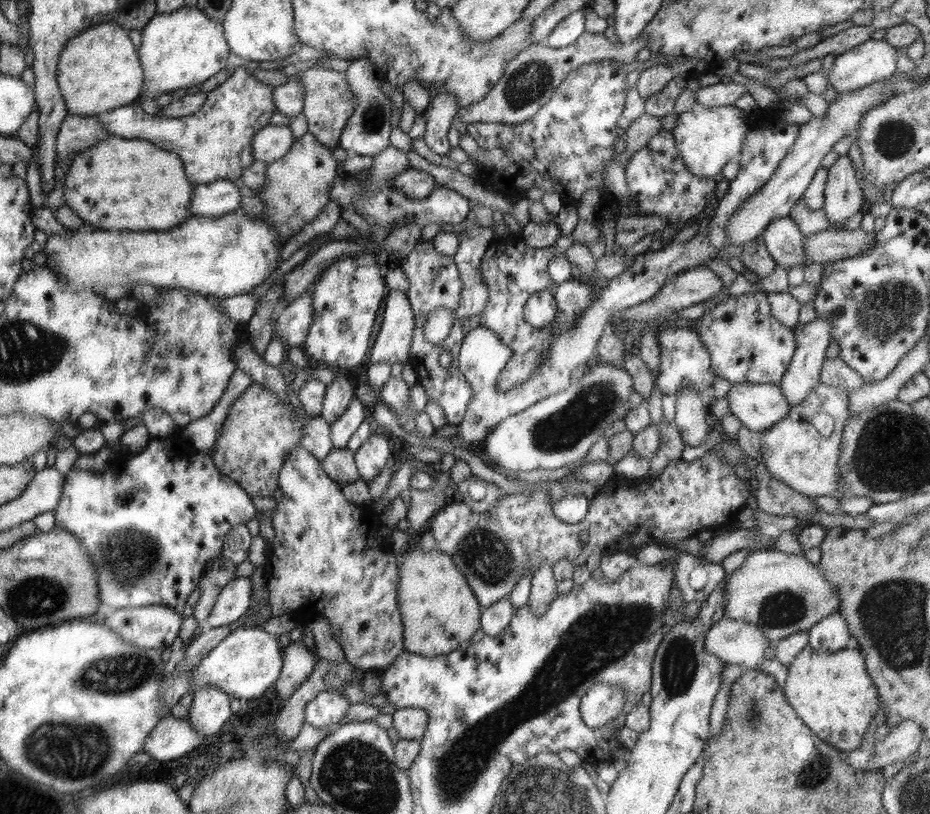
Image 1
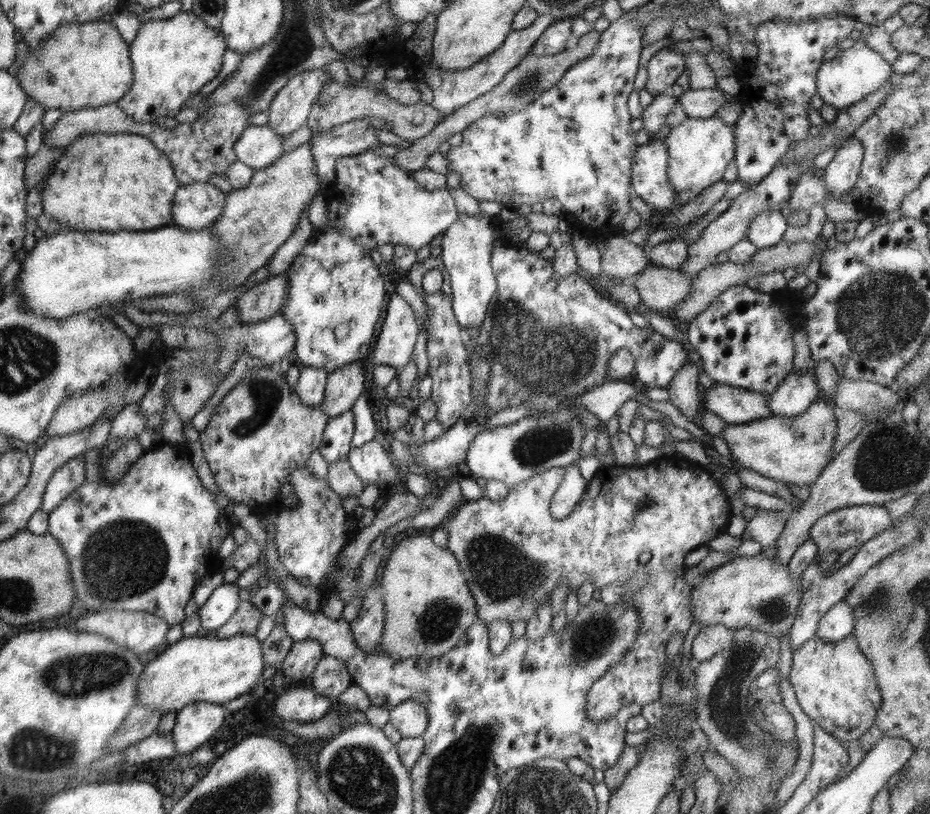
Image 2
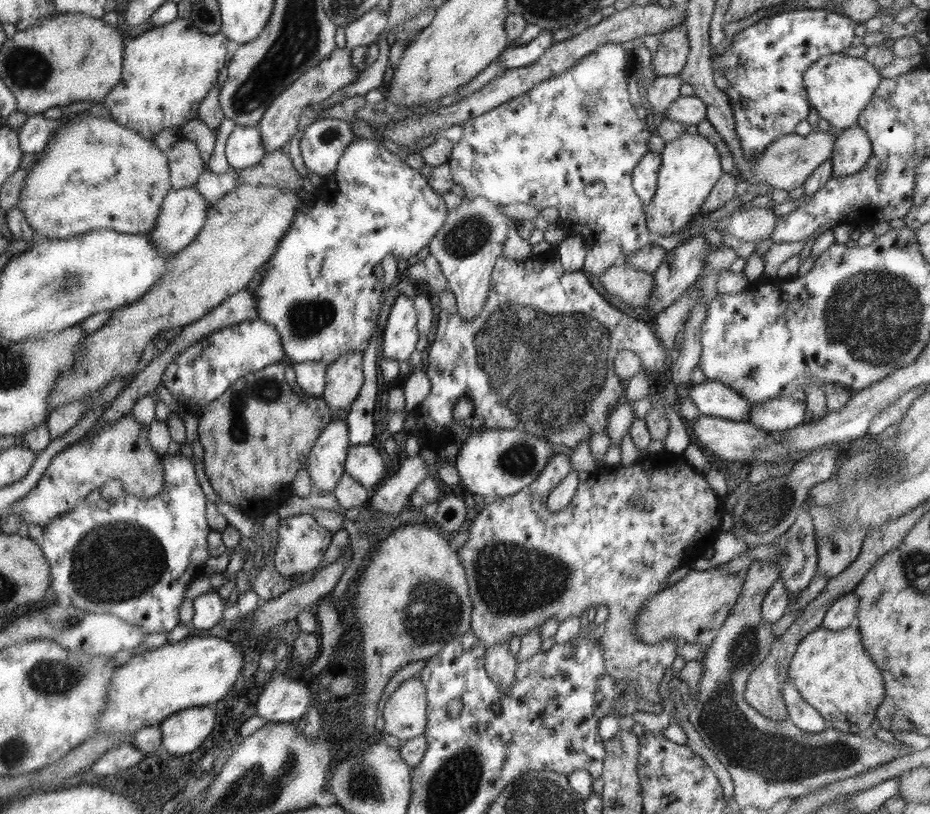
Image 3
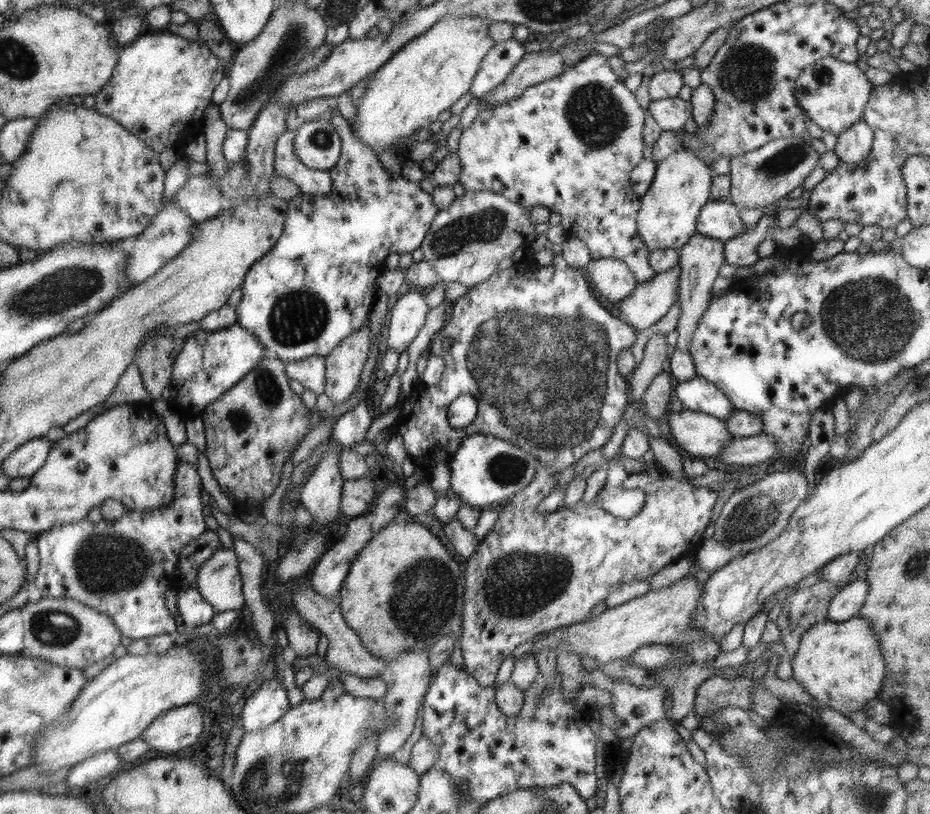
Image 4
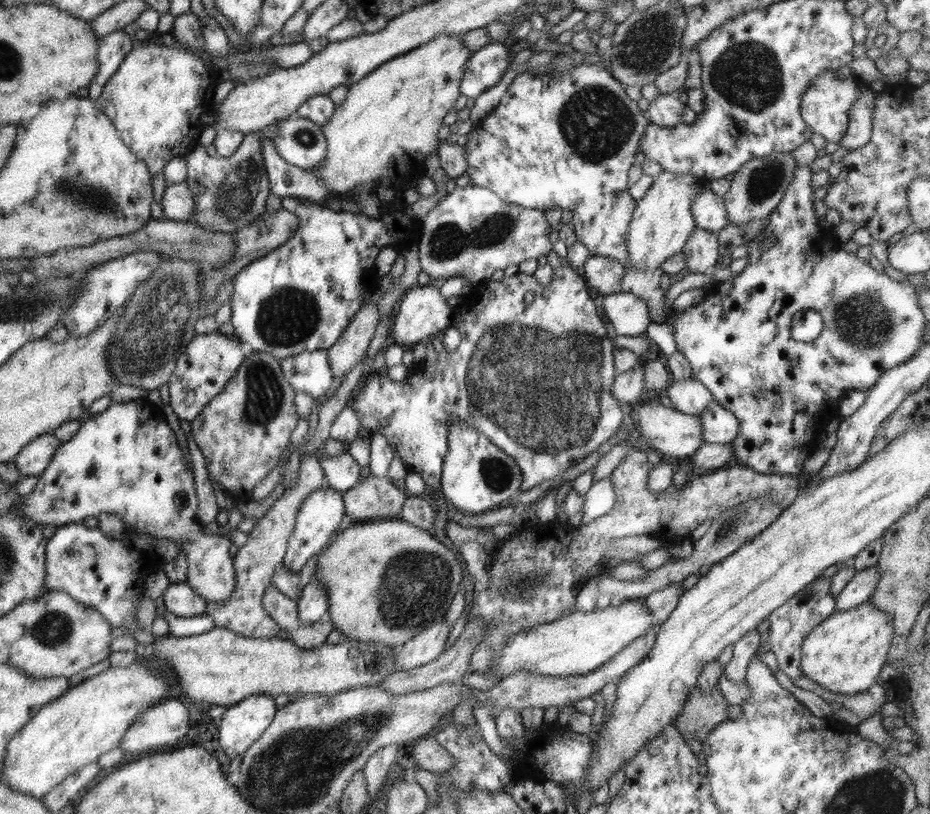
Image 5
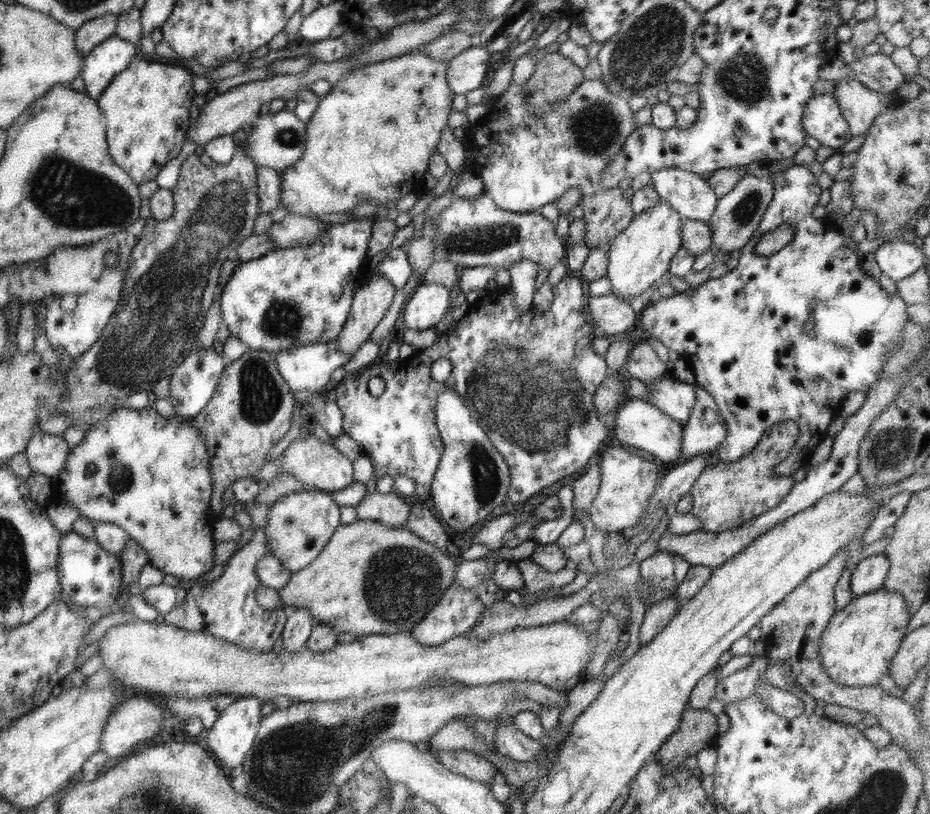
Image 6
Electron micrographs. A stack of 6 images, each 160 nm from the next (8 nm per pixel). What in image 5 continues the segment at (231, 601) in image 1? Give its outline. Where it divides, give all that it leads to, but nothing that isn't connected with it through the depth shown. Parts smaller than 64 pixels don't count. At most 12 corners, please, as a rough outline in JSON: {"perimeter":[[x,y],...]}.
{"perimeter":[[170,583],[165,610],[181,617],[200,616],[208,604],[186,583]]}

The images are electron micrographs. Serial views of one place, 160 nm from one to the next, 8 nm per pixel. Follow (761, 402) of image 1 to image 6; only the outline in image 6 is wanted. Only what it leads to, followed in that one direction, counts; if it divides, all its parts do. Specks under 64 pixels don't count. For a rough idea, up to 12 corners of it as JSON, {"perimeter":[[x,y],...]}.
{"perimeter":[[669,373],[646,383],[647,401],[684,425],[696,384]]}

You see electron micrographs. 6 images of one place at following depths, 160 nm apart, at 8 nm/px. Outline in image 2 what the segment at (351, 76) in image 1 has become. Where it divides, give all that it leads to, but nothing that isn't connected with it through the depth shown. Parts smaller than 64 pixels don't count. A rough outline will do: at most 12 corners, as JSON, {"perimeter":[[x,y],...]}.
{"perimeter":[[368,117],[313,133],[320,182],[332,184],[338,159],[380,146]]}

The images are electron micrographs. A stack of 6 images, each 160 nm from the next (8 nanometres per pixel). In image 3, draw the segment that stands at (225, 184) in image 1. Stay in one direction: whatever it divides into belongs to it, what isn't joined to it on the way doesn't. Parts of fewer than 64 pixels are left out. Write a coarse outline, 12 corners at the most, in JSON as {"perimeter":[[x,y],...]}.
{"perimeter":[[195,186],[165,196],[146,235],[162,256],[202,232],[209,201]]}

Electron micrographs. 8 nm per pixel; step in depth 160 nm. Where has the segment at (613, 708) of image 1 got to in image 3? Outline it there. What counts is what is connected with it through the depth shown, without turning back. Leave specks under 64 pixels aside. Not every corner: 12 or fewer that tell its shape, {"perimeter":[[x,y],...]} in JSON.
{"perimeter":[[557,452],[457,552],[485,652],[609,610],[603,663],[652,703],[674,640],[633,631],[726,526],[682,454]]}

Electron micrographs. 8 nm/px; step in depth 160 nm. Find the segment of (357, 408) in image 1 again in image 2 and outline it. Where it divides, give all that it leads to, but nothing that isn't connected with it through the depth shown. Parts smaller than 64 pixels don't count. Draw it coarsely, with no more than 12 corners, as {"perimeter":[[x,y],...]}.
{"perimeter":[[354,415],[329,417],[317,448],[327,465],[347,458]]}

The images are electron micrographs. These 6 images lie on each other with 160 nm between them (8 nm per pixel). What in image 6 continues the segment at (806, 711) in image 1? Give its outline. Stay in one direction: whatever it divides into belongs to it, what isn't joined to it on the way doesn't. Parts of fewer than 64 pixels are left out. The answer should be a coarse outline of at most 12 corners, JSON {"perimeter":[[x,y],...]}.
{"perimeter":[[884,587],[834,613],[818,654],[847,687],[878,685],[910,617]]}

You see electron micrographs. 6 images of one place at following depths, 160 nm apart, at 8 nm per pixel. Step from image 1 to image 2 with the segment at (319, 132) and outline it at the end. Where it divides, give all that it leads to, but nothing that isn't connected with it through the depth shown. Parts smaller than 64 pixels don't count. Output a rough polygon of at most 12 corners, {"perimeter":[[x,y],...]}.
{"perimeter":[[329,79],[312,105],[314,133],[376,116],[415,142],[442,122],[430,105]]}

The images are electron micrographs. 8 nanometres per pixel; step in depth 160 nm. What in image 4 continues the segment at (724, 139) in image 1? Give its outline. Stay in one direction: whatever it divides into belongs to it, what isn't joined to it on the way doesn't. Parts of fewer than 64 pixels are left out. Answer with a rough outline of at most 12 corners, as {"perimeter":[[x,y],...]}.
{"perimeter":[[684,149],[656,164],[638,236],[679,250],[711,200],[712,171]]}

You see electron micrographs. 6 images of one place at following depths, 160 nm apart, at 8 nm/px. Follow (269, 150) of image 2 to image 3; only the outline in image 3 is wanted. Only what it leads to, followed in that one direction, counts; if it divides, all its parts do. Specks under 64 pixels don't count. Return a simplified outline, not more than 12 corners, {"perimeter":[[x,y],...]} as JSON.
{"perimeter":[[236,125],[225,152],[234,170],[266,154],[258,127]]}

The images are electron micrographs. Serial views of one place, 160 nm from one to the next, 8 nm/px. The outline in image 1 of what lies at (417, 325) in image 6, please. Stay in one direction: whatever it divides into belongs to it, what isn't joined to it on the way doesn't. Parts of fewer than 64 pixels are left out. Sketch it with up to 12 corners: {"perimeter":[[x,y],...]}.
{"perimeter":[[388,292],[374,364],[406,363],[415,327],[407,294]]}

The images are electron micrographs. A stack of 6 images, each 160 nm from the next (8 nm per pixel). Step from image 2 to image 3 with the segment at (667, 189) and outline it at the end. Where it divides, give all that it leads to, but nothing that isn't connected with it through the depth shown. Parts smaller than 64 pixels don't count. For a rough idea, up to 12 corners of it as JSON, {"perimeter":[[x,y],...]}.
{"perimeter":[[649,150],[632,172],[644,204],[656,192],[660,155]]}

